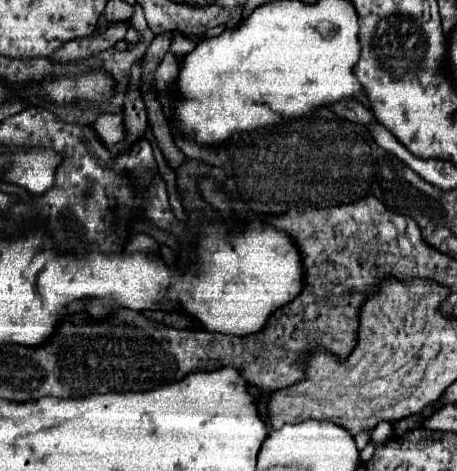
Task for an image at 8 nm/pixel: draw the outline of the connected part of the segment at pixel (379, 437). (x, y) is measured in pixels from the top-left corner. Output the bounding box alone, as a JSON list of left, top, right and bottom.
[370,421,393,444]

